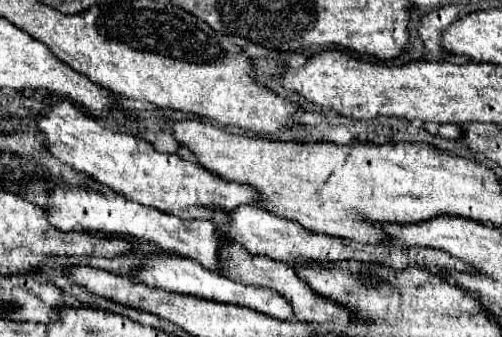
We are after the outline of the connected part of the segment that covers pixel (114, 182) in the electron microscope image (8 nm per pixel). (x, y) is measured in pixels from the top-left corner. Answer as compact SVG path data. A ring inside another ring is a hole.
M59 99L53 107L37 115L37 125L45 133L45 145L63 163L87 173L97 183L113 189L129 201L139 201L181 219L213 219L227 223L229 215L245 203L259 203L259 193L251 185L223 181L197 163L179 159L175 153L159 153L151 143L131 133L121 133L99 125L85 111Z

